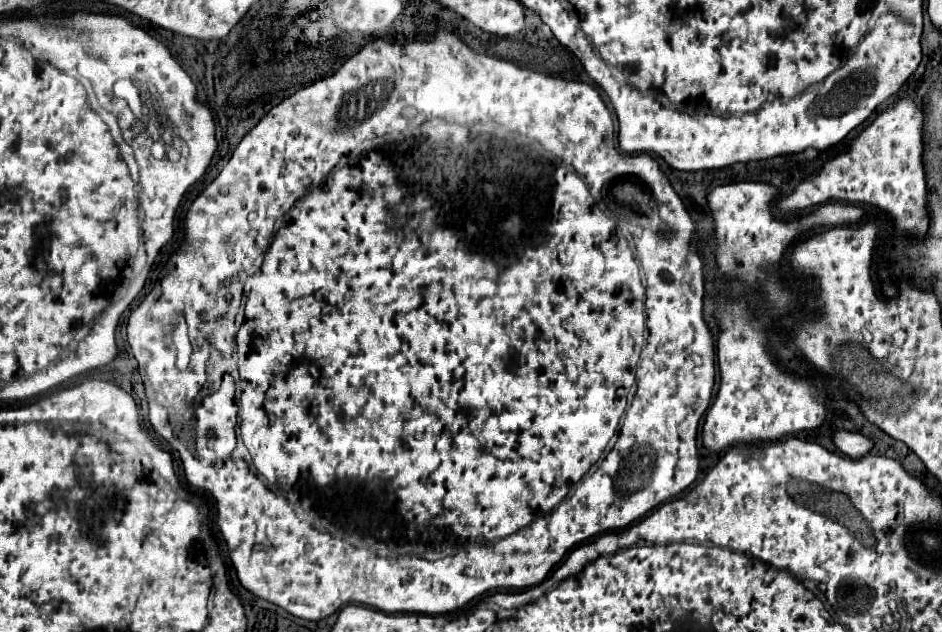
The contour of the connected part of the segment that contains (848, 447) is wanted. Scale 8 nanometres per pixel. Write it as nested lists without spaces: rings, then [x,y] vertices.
[[[838,429],[832,437],[836,449],[852,459],[858,459],[862,455],[866,455],[872,449],[872,441],[860,433],[850,433],[844,429]]]

